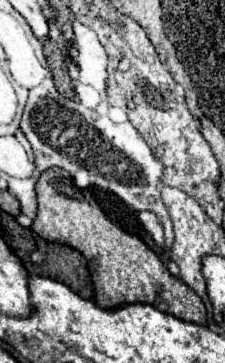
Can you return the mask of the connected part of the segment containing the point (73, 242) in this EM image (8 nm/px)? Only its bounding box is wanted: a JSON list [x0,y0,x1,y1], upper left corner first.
[32,169,206,325]

